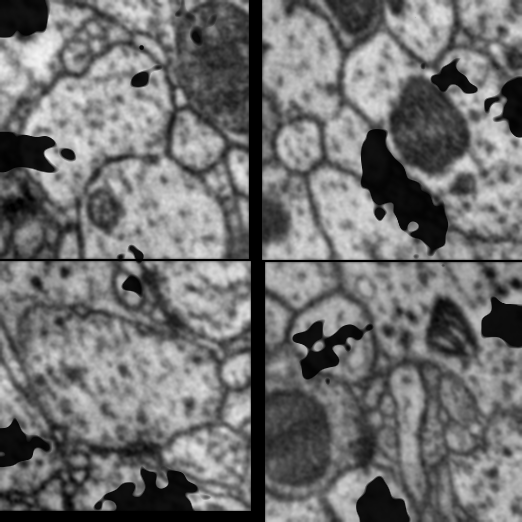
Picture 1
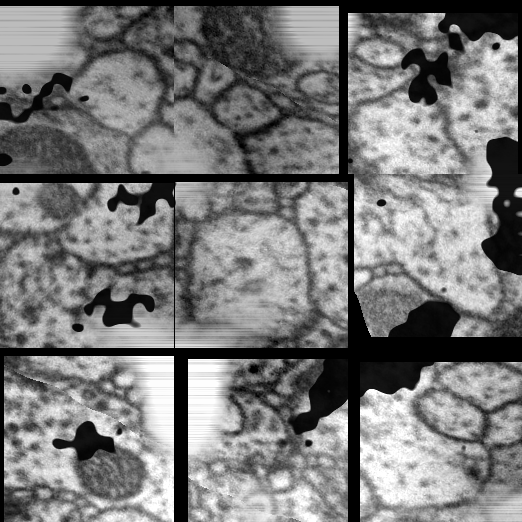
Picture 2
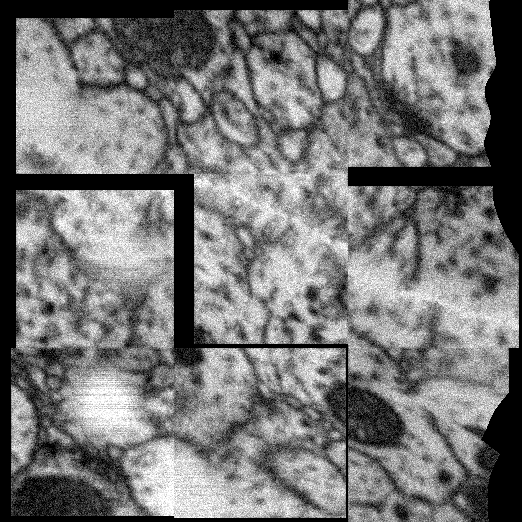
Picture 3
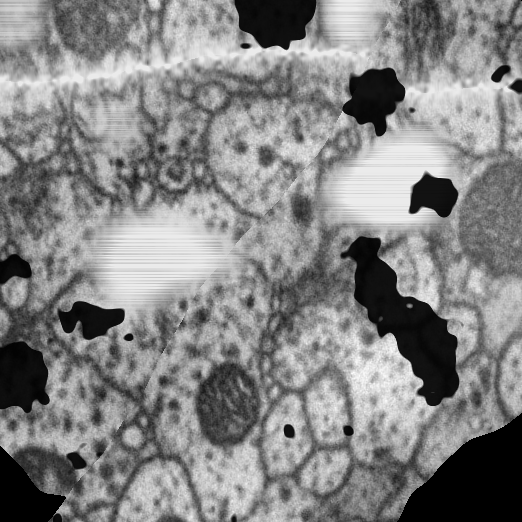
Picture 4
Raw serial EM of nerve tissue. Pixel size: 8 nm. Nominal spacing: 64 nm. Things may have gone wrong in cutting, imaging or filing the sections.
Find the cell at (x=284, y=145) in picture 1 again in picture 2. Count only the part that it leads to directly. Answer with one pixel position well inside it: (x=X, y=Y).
(x=511, y=424)

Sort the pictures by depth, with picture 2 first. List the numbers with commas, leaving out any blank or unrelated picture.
2, 4, 3, 1

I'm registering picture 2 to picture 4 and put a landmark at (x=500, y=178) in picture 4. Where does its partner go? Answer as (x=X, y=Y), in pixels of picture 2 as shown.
(x=514, y=329)

